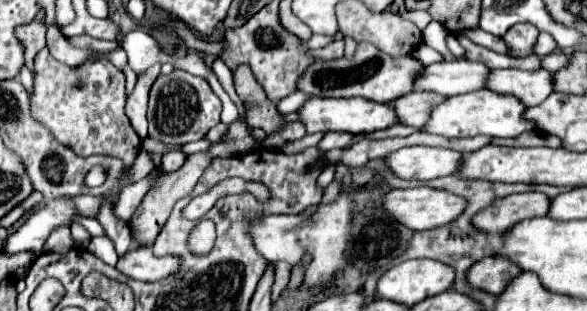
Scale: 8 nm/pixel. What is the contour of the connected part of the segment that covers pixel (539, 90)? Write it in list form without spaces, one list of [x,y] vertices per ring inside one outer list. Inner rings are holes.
[[[490,69],[484,87],[500,95],[512,95],[524,107],[534,107],[552,93],[552,73],[546,69],[534,73],[522,69]]]

